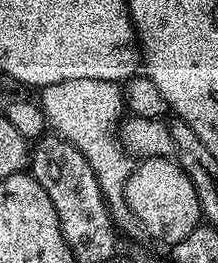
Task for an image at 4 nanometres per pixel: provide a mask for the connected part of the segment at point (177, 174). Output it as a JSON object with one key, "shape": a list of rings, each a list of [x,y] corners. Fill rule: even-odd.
{"shape":[[[144,159],[126,182],[126,200],[136,217],[148,229],[151,240],[173,245],[184,241],[200,225],[202,210],[192,180],[170,159]]]}

